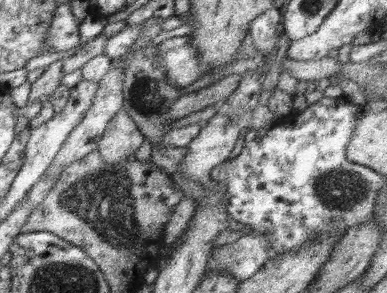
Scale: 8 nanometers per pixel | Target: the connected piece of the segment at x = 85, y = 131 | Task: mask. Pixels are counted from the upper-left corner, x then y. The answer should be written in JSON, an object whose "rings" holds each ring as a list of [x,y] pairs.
{"rings":[[[111,67],[107,74],[99,81],[99,91],[97,95],[93,97],[93,103],[87,111],[87,115],[79,122],[76,129],[69,135],[69,138],[63,143],[61,150],[57,153],[52,161],[52,164],[48,167],[48,170],[44,174],[43,178],[59,177],[62,173],[62,169],[73,163],[74,161],[83,159],[87,154],[98,150],[98,146],[103,137],[103,133],[107,130],[108,123],[113,119],[113,116],[123,110],[123,79],[125,75],[121,67]]]}

